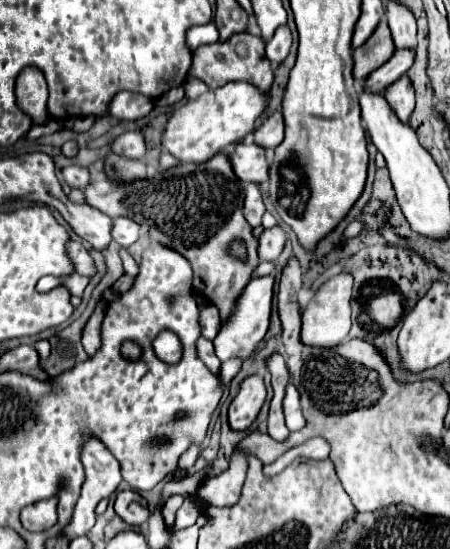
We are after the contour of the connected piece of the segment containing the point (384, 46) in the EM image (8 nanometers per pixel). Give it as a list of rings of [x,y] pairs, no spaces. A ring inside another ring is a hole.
[[[383,18],[371,38],[353,50],[353,76],[355,80],[363,80],[363,76],[369,76],[379,64],[385,64],[395,52],[395,46],[391,44],[391,32],[387,28],[387,20]]]

